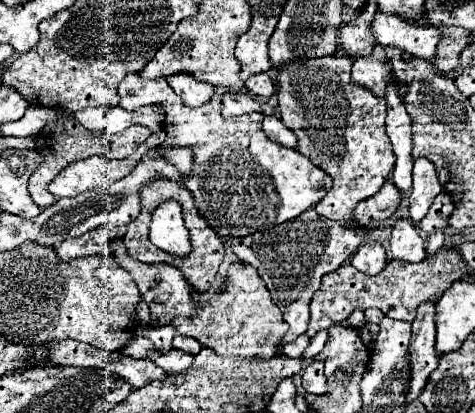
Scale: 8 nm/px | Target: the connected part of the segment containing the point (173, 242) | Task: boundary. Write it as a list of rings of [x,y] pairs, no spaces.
[[[173,200],[163,202],[153,212],[149,238],[157,248],[179,258],[189,256],[193,250],[191,240],[189,240],[189,230],[185,228],[183,218],[181,218],[181,206]]]

